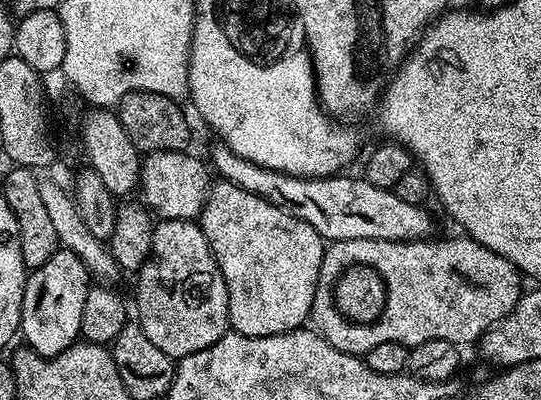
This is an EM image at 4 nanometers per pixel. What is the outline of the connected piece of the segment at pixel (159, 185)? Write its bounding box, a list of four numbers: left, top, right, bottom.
[138,150,210,219]

